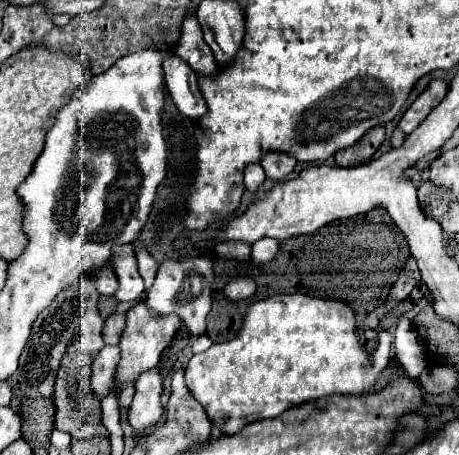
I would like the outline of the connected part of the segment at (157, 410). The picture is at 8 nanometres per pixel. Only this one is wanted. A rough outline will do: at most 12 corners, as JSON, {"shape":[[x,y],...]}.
{"shape":[[162,373],[138,377],[128,421],[138,433],[162,417]]}

